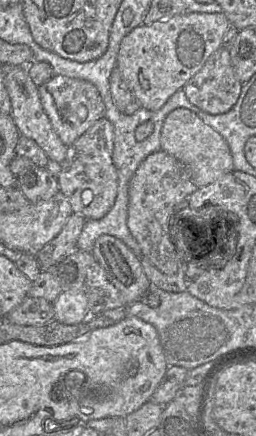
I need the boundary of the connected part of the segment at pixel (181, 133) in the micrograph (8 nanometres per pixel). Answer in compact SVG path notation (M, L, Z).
M177 108L165 118L161 130L161 150L182 162L197 188L207 186L234 170L230 148L224 138L205 124L197 114Z

